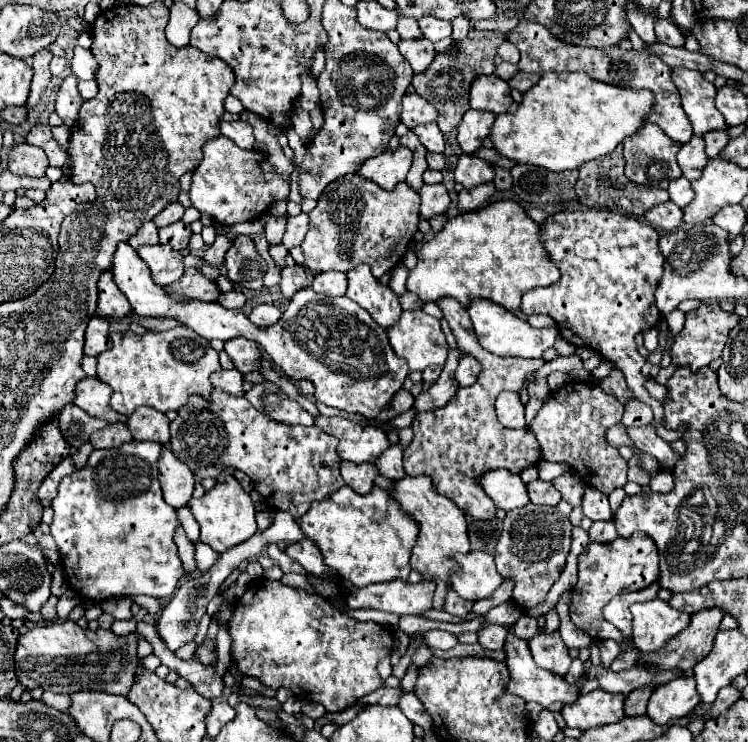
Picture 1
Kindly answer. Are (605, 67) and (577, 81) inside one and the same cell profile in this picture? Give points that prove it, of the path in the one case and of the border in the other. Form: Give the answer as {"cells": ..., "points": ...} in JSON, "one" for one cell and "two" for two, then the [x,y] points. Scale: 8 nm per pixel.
{"cells":"two","points":[[541,75],[545,73],[585,72],[594,80],[606,82],[606,84],[613,84],[622,88],[652,91],[655,98],[655,106],[648,120]]}

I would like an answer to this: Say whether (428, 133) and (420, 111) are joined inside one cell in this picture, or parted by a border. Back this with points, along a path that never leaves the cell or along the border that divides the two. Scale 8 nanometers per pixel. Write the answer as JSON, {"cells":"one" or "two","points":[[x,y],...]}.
{"cells":"two","points":[[413,130],[416,126],[422,124],[437,123]]}

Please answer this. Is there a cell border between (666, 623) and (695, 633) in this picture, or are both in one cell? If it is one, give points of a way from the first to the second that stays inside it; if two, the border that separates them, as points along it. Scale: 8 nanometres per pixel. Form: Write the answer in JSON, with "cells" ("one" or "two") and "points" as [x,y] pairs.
{"cells":"two","points":[[658,650],[661,650],[665,643],[668,643],[669,639],[673,638],[673,635],[679,634],[682,630],[688,628],[691,622],[691,615]]}

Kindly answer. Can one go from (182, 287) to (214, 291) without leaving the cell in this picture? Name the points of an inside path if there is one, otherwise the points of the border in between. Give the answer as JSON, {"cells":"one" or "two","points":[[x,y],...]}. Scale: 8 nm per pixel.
{"cells":"one","points":[[194,289],[211,288]]}

